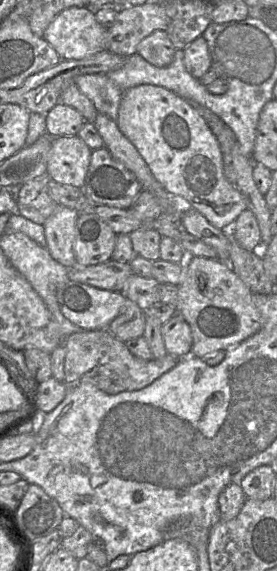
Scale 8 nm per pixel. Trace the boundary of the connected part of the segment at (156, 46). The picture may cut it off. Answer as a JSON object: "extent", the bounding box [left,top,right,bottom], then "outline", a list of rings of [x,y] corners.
{"extent":[136,30,176,67],"outline":[[[157,30],[145,37],[137,45],[136,53],[155,67],[169,66],[176,48],[165,30]]]}

